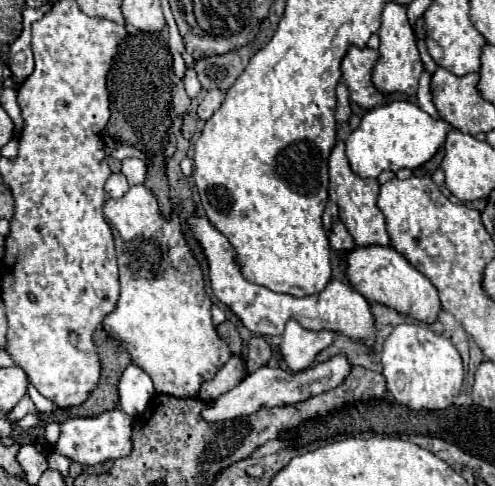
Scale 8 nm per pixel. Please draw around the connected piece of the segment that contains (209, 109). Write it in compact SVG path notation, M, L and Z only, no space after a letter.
M210 90L208 94L206 94L206 98L200 102L200 106L198 106L198 116L200 116L200 120L208 120L220 106L222 106L222 102L224 102L224 92L222 90Z

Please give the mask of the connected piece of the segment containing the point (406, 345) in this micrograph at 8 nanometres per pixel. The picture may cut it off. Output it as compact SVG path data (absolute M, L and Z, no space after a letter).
M398 324L382 348L382 374L398 404L412 410L444 410L452 404L464 382L462 358L442 334L422 324Z

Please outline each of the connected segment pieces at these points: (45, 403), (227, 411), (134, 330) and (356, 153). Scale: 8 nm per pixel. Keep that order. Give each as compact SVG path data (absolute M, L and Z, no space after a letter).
M32 384L28 386L28 394L30 394L30 398L34 400L34 404L36 404L38 410L42 410L42 412L52 412L52 410L54 410L54 404L52 404L48 398L44 398Z
M344 352L332 356L326 362L320 362L316 366L306 368L306 370L300 370L300 372L288 372L288 370L282 370L278 366L276 368L262 366L254 374L248 374L236 388L222 394L220 398L216 398L216 404L206 408L202 412L202 416L208 422L222 422L222 420L230 420L230 418L236 418L236 416L254 414L260 406L274 408L274 406L284 406L284 404L296 404L296 402L308 400L310 396L318 396L322 392L336 388L338 384L342 384L348 378L350 370L352 370L352 366L346 360Z
M138 184L130 186L130 190L118 200L108 198L104 202L104 218L114 232L120 266L120 296L116 308L104 318L104 330L128 346L126 350L132 356L132 362L152 378L156 392L178 398L196 396L202 382L212 380L214 374L228 362L230 350L212 324L212 300L204 292L202 270L184 240L180 216L174 212L166 224L160 216L154 194L146 186Z
M394 100L384 106L372 108L346 140L346 156L352 170L362 178L378 178L380 172L400 168L418 168L428 162L444 144L450 126L442 118L432 118L418 104Z

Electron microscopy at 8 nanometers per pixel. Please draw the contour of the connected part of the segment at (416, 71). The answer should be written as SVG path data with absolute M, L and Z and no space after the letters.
M390 2L386 4L384 12L382 12L382 26L378 30L380 34L380 58L376 62L376 66L372 68L372 82L374 86L382 92L382 94L394 94L394 92L404 92L408 96L416 96L418 90L418 78L422 74L422 60L416 48L416 40L414 40L414 32L408 24L406 18L406 6Z

